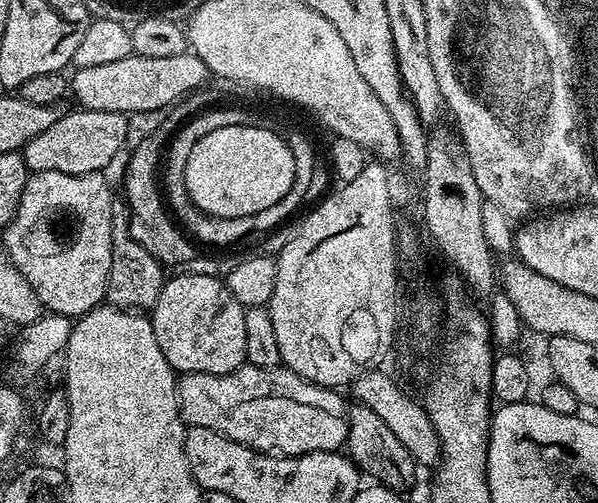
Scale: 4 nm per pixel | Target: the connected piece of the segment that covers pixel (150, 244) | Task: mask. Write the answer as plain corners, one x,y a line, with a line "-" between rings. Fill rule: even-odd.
199,89
174,104
161,116
158,127
154,127
134,147
130,160
125,160
126,175
121,190
130,210
130,227
136,241
140,243
166,269
172,269
183,261
192,261
196,254
195,244
189,235
178,226
166,205
160,186
160,168
164,152
180,124
199,114
207,105
215,102
214,95
207,89
-
211,102
211,103
210,103
-
206,103
206,104
205,104
-
194,247
195,248
194,248

